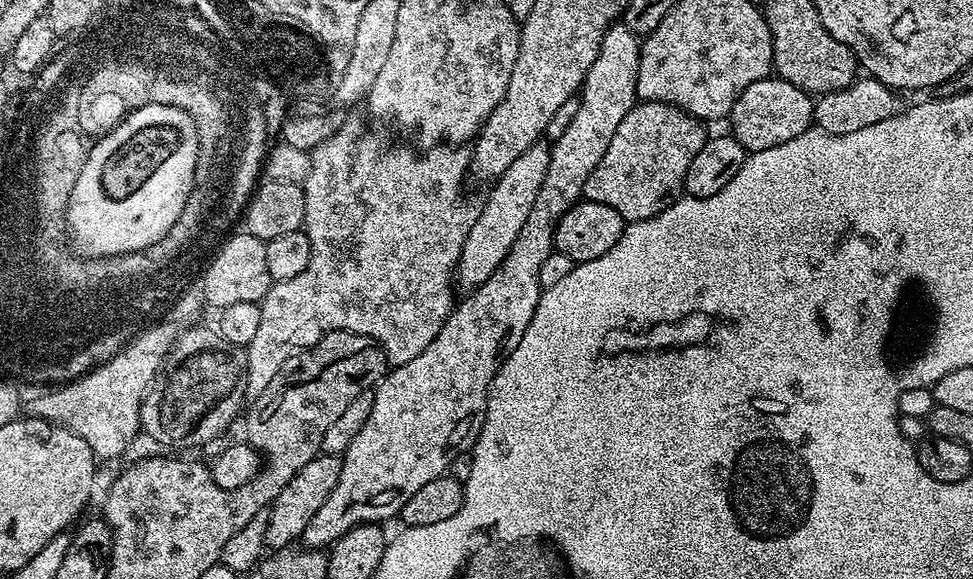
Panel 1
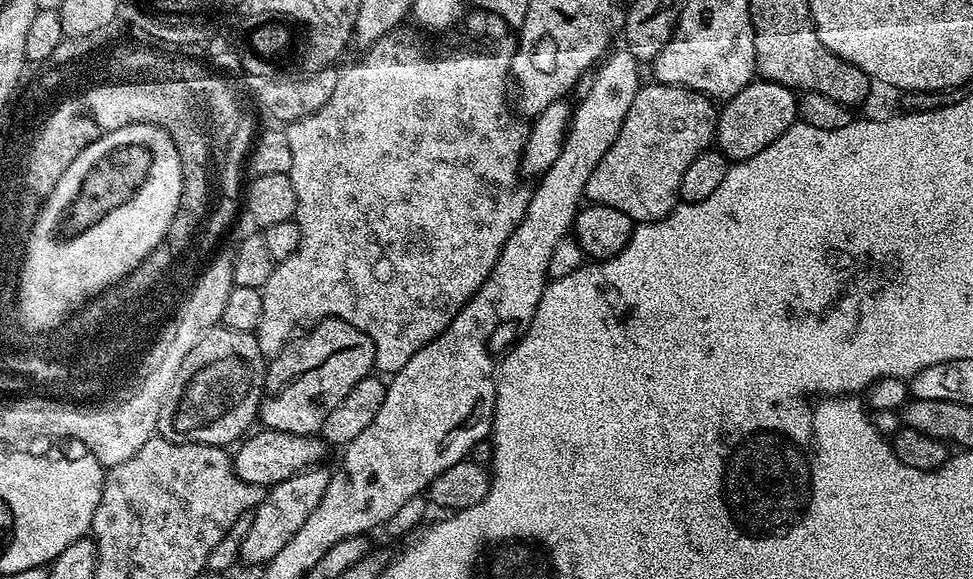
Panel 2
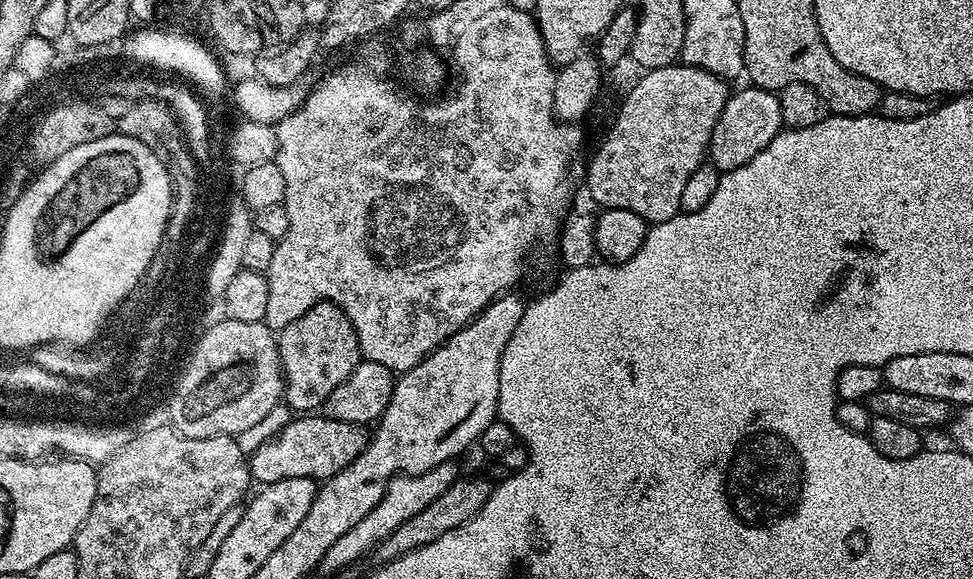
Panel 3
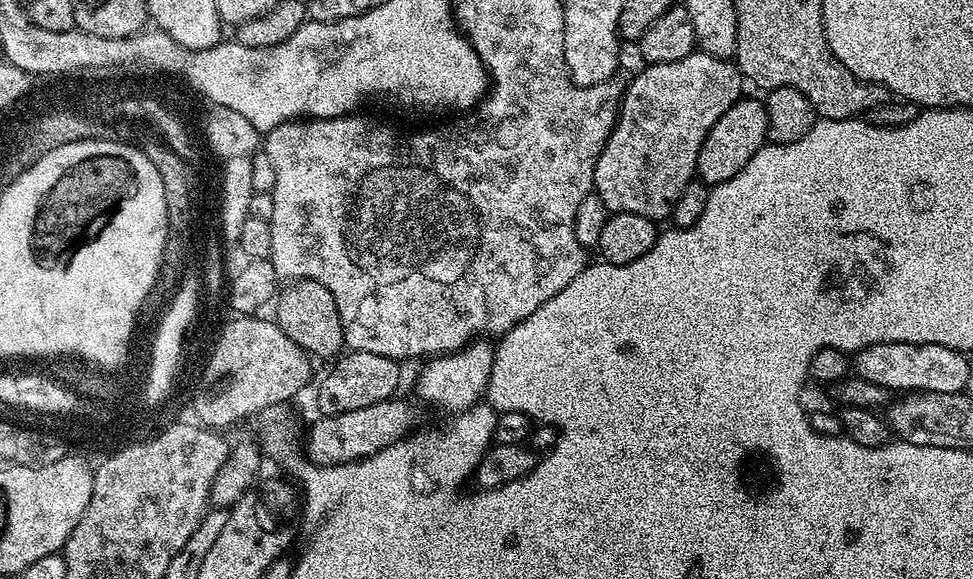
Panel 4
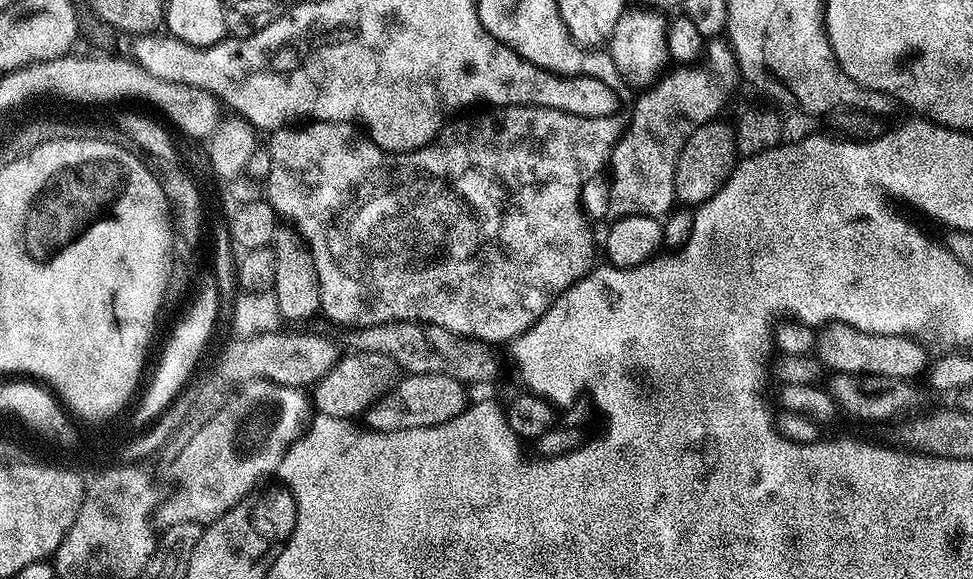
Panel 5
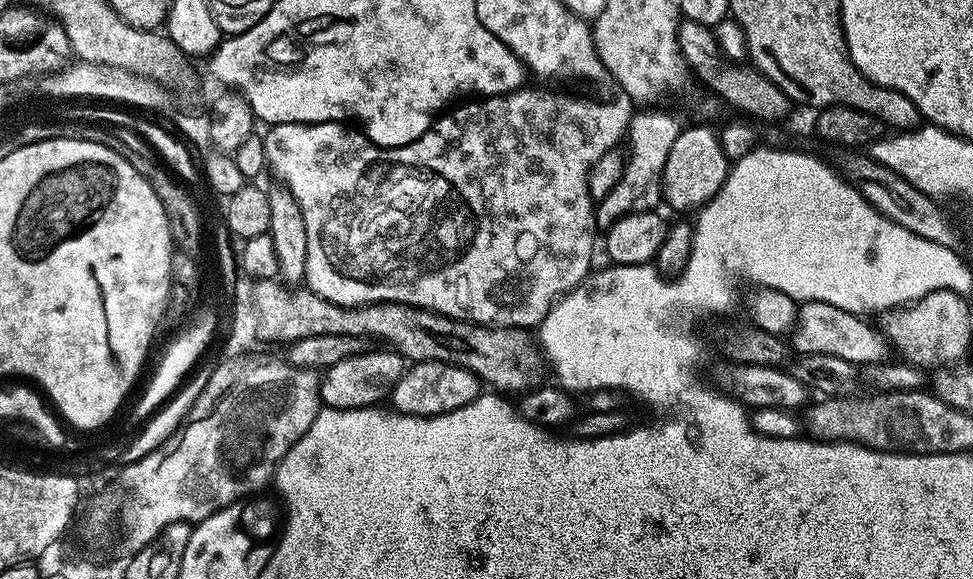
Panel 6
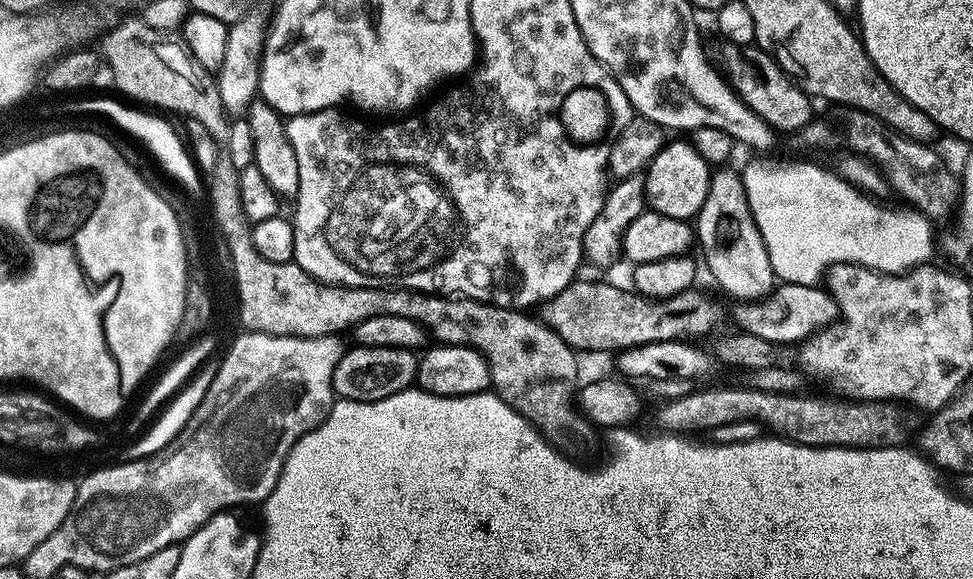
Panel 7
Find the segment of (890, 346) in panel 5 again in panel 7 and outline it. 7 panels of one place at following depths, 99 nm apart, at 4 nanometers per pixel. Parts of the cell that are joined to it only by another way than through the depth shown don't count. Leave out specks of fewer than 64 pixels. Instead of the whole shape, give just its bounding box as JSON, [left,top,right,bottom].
[736,284,840,345]

